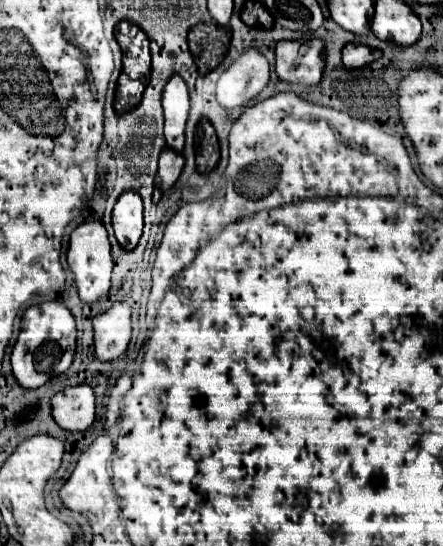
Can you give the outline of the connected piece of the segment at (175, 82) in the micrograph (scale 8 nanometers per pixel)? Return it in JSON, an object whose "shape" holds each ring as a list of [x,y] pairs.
{"shape":[[[174,75],[168,81],[168,85],[162,93],[162,107],[164,107],[164,119],[166,119],[166,123],[164,123],[166,145],[174,153],[182,153],[190,101],[188,101],[188,87],[178,75]]]}

